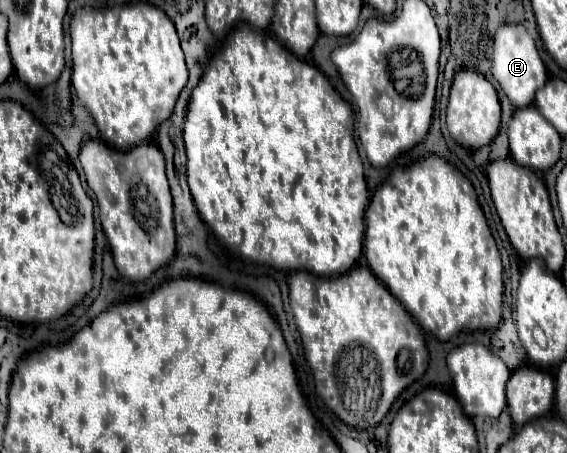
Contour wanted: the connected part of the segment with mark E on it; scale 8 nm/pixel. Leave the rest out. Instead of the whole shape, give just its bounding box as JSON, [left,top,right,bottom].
[492,25,548,109]

